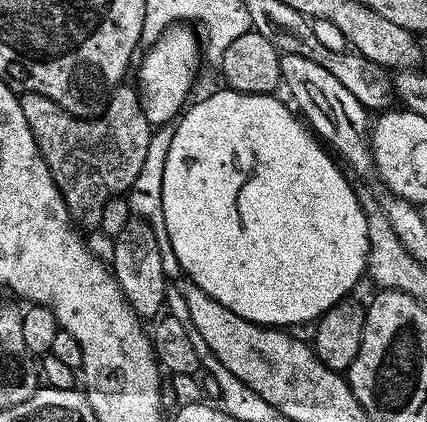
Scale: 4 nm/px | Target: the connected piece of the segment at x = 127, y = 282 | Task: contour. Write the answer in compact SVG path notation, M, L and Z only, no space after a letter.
M132 217L124 225L124 229L120 229L120 233L113 236L112 243L114 252L111 253L110 259L108 258L108 263L113 270L114 280L120 285L128 305L132 305L138 318L143 321L153 320L163 310L161 307L166 299L168 271L167 264L162 262L162 254L156 245L156 233L152 233L152 229L143 219Z

